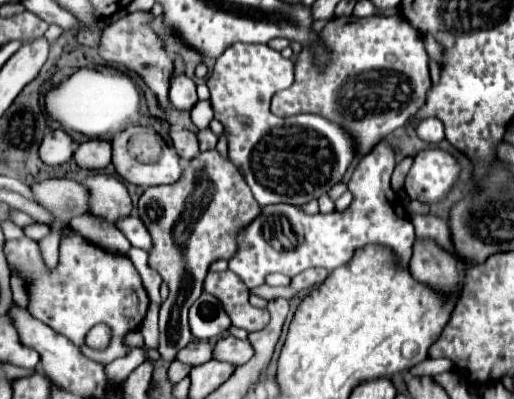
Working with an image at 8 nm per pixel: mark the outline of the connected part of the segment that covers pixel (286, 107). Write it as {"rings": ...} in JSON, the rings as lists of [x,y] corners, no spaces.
{"rings":[[[347,16],[333,18],[321,30],[321,38],[333,46],[333,66],[325,74],[317,74],[313,62],[309,62],[309,54],[303,50],[295,62],[295,82],[273,96],[271,112],[277,116],[299,112],[321,114],[357,136],[357,152],[367,154],[381,138],[405,126],[427,100],[431,78],[423,36],[403,16]]]}

